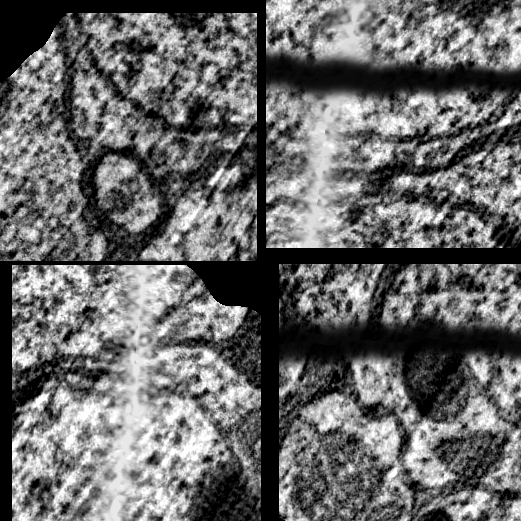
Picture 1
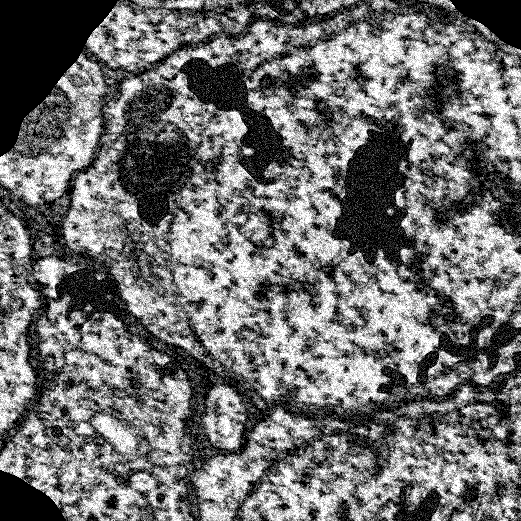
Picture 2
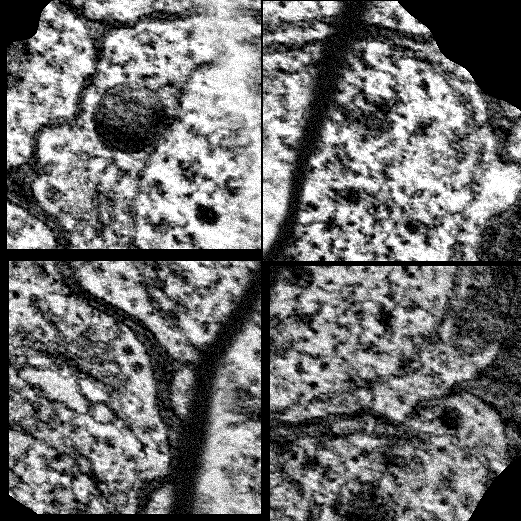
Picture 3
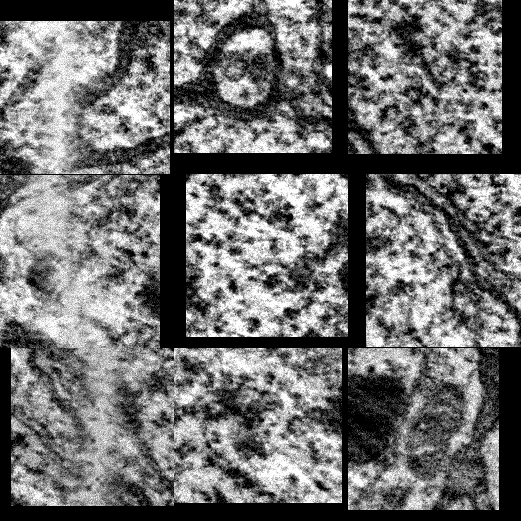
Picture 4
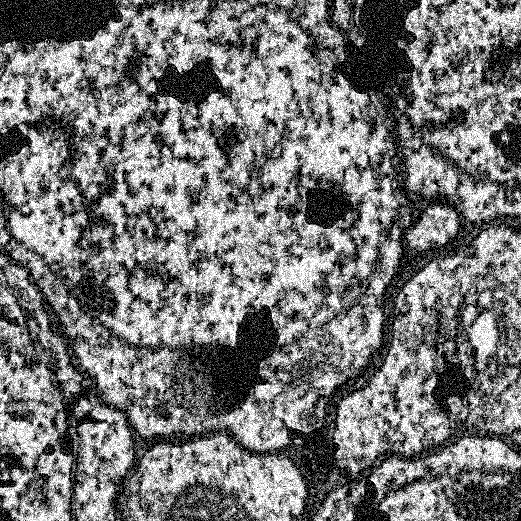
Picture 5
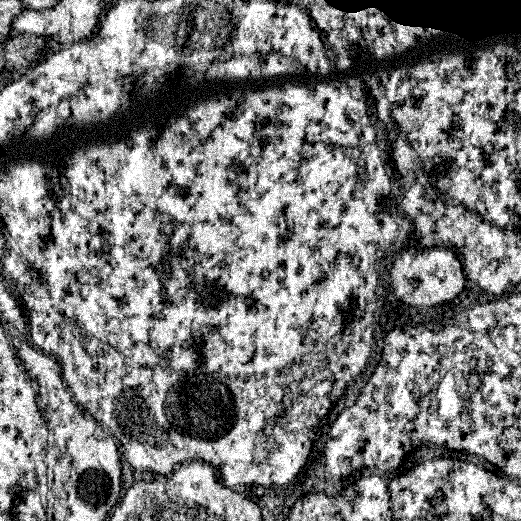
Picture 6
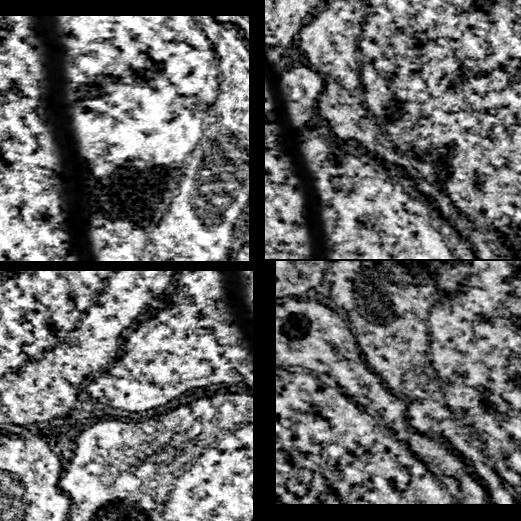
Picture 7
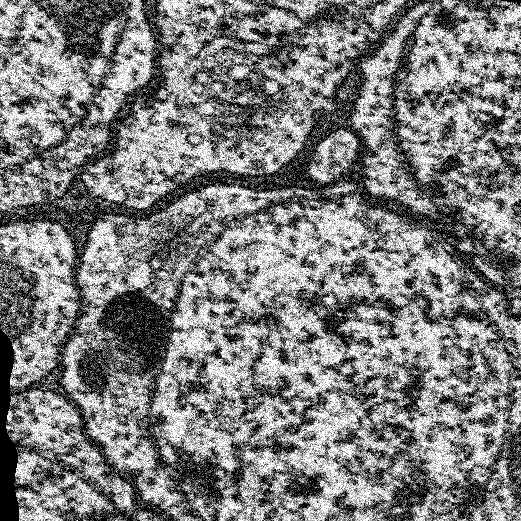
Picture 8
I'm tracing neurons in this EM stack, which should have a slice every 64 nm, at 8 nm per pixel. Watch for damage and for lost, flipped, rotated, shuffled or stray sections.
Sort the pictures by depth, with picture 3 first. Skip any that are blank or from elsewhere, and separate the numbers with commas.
3, 5, 8, 2, 7, 6, 1, 4

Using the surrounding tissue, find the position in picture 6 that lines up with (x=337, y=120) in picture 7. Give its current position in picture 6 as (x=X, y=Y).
(x=420, y=218)

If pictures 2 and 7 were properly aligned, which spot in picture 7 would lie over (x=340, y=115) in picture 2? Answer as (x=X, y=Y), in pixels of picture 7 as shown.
(x=6, y=160)

